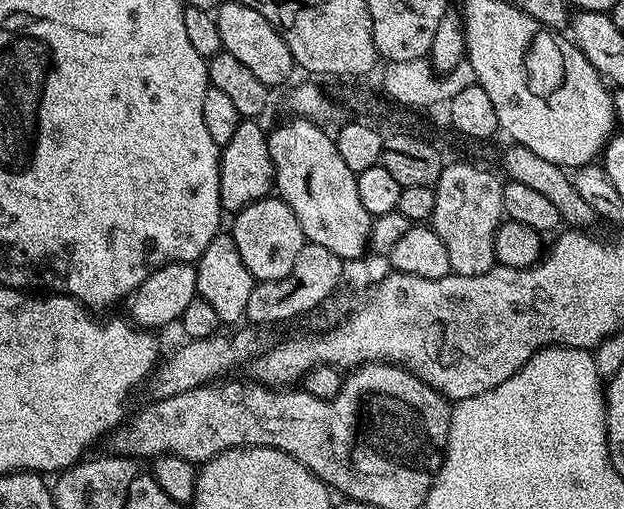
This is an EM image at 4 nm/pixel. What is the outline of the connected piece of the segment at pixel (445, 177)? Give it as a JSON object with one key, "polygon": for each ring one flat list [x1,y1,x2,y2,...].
{"polygon":[[452,162,445,165,434,187,434,212,430,225,446,244,450,268,458,276,482,276,497,265,494,256,494,236,505,221,504,182,488,170,472,162]]}

